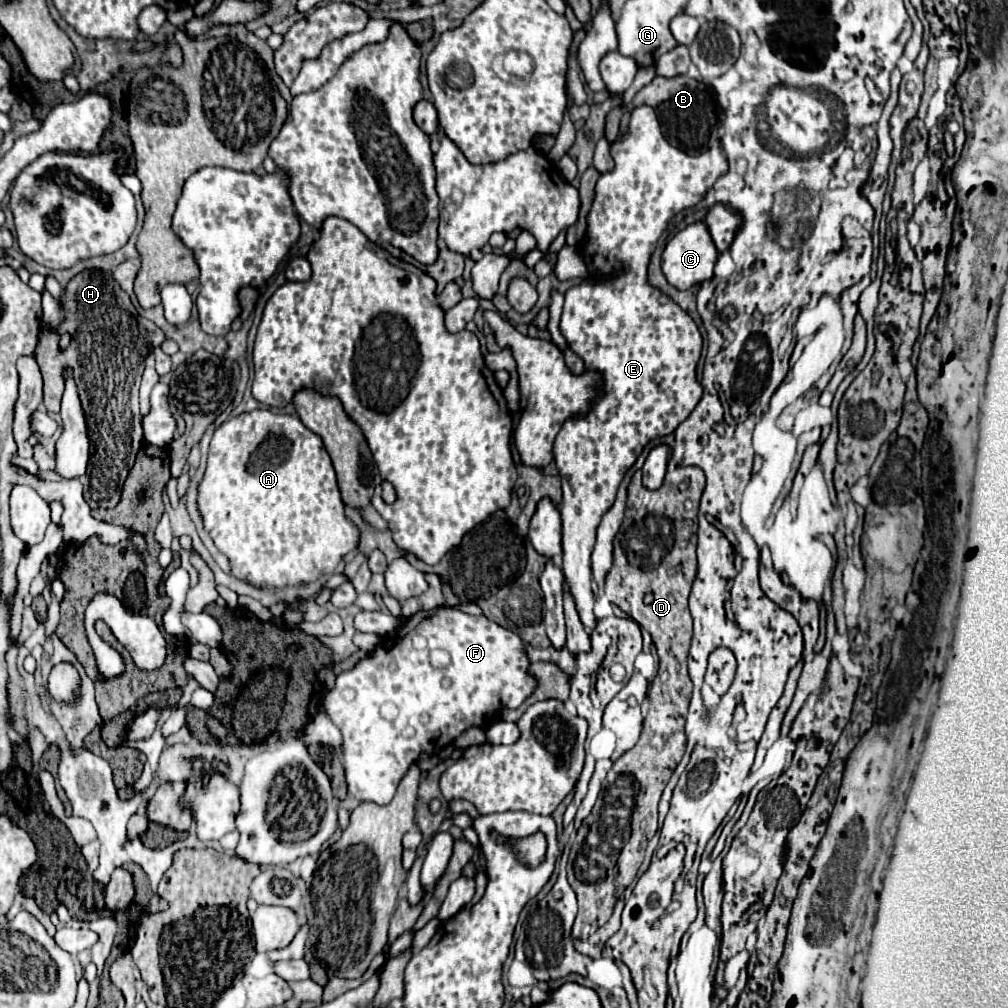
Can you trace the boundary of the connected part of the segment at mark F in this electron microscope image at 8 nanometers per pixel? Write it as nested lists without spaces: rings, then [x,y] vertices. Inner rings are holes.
[[[442,605],[414,613],[394,635],[386,635],[382,641],[384,643],[380,643],[368,657],[360,659],[354,669],[342,671],[336,677],[336,687],[328,691],[324,699],[326,713],[340,727],[344,737],[342,759],[348,793],[352,793],[358,801],[370,801],[376,805],[390,803],[398,783],[404,779],[410,765],[418,763],[422,753],[438,755],[470,727],[476,725],[484,729],[490,719],[498,721],[506,707],[518,709],[538,687],[538,679],[530,673],[532,663],[528,659],[526,641],[490,621],[486,615],[468,615],[458,607]],[[414,633],[424,637],[424,645],[418,647],[414,643]],[[442,679],[450,679],[450,685],[444,687],[440,683]]]

